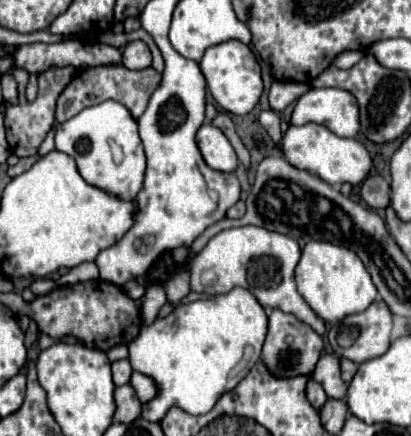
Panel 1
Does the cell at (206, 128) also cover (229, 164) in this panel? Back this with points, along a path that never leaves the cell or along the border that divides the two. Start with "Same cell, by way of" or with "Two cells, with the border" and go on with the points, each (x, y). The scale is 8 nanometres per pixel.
Same cell, by way of (222, 145)

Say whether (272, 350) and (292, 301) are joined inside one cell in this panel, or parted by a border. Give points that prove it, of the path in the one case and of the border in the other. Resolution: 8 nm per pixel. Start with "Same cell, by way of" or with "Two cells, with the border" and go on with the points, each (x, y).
Two cells, with the border (269, 312), (273, 309), (281, 309), (281, 311), (284, 311), (285, 313), (292, 313), (301, 321), (307, 322), (319, 335), (325, 336)

